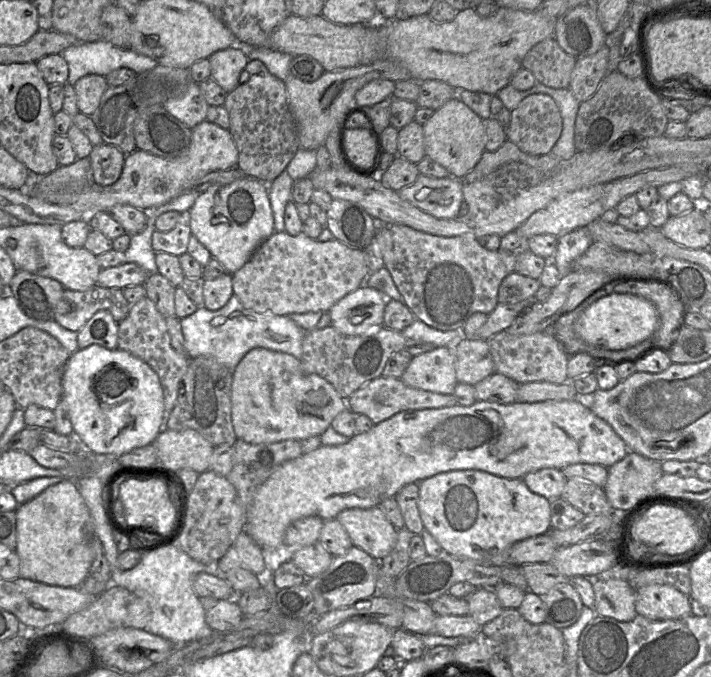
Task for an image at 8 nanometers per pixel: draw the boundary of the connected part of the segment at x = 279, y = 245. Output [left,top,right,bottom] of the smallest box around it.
[232,231,371,316]

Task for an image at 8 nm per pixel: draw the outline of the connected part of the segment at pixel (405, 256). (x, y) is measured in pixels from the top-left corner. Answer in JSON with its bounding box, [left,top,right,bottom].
[375,223,516,332]

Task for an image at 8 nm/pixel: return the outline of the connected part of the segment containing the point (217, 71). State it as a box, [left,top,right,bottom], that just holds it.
[208,45,249,93]

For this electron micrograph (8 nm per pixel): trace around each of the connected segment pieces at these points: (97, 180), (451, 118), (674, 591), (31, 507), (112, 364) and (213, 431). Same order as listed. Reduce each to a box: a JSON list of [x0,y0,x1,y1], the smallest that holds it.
[[89,144,125,187],[423,97,485,179],[635,585,693,620],[16,480,95,587],[62,344,164,456],[165,356,237,447]]

